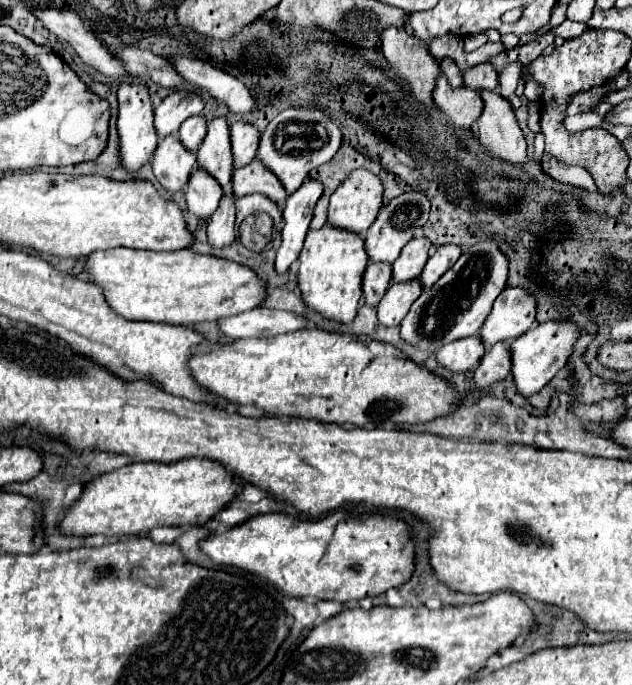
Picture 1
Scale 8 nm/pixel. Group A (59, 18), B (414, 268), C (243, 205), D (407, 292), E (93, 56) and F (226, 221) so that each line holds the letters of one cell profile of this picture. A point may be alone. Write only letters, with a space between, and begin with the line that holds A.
A E
B
C
D
F

